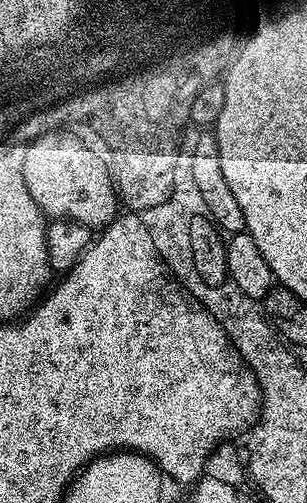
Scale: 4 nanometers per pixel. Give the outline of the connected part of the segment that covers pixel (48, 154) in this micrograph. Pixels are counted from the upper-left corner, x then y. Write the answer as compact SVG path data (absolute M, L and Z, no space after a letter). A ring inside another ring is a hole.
M74 133L43 134L23 149L23 183L49 219L68 219L100 231L119 216L119 198L109 168Z

